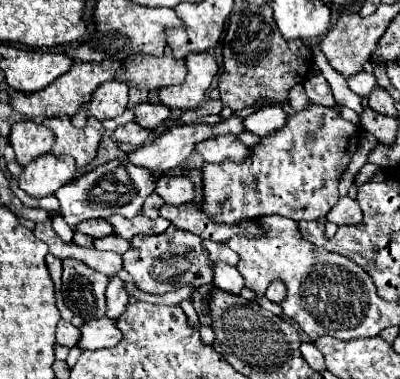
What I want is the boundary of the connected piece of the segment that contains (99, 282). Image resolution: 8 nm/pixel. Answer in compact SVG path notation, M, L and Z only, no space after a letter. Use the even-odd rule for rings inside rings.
M65 258L63 260L63 296L65 304L73 310L73 314L81 316L85 322L103 318L107 312L105 304L105 288L109 278L87 264Z

